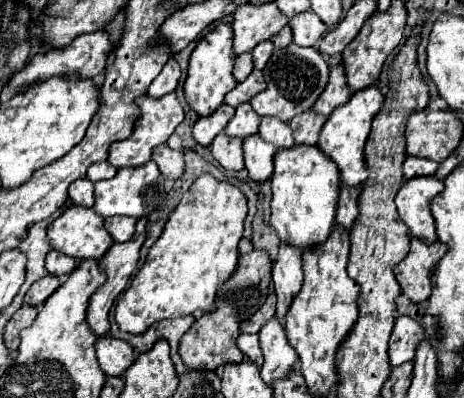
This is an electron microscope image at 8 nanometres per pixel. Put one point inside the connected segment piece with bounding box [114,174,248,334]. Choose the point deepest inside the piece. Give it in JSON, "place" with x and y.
{"place":[196,251]}

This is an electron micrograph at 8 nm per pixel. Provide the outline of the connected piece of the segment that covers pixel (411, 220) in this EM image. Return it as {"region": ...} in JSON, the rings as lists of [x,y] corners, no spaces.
{"region":[[[412,178],[402,184],[402,190],[396,196],[400,220],[410,228],[414,238],[428,244],[438,240],[430,204],[442,190],[444,182],[438,182],[436,178]]]}

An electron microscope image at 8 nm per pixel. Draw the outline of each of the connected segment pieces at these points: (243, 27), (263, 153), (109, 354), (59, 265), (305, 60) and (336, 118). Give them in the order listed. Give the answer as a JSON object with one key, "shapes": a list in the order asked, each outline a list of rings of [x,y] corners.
{"shapes":[[[[274,2],[268,6],[244,4],[234,14],[234,52],[240,56],[250,52],[256,44],[270,40],[278,34],[290,20],[278,10]]],[[[254,134],[254,138],[244,140],[244,160],[246,170],[250,174],[250,180],[254,182],[266,182],[270,180],[274,172],[274,146],[268,142],[262,142],[260,136]]],[[[110,336],[98,338],[96,356],[98,356],[98,364],[106,376],[124,376],[124,372],[136,360],[134,348],[128,342],[116,340]]],[[[50,250],[46,256],[46,270],[52,276],[66,276],[76,268],[76,260],[58,252],[58,250]]],[[[290,44],[288,48],[274,50],[270,62],[264,68],[268,90],[256,94],[250,100],[250,104],[258,116],[274,116],[280,118],[282,122],[290,122],[294,116],[308,112],[314,106],[314,102],[328,84],[328,74],[330,74],[330,66],[316,48],[302,48]]],[[[370,86],[368,90],[360,90],[356,94],[352,94],[350,102],[346,102],[344,106],[338,106],[332,116],[328,118],[328,122],[324,124],[320,138],[318,138],[318,148],[332,160],[336,162],[338,170],[340,170],[340,182],[346,186],[354,186],[360,188],[366,178],[368,178],[368,170],[366,170],[366,160],[364,160],[364,144],[366,138],[370,134],[370,126],[374,116],[378,114],[380,106],[384,102],[382,92],[378,90],[378,86]]]]}

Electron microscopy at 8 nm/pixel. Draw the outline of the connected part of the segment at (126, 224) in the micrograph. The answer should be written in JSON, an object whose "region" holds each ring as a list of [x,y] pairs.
{"region":[[[130,216],[106,218],[106,228],[110,230],[116,242],[128,242],[134,236],[134,226],[136,226],[136,218],[130,218]]]}

